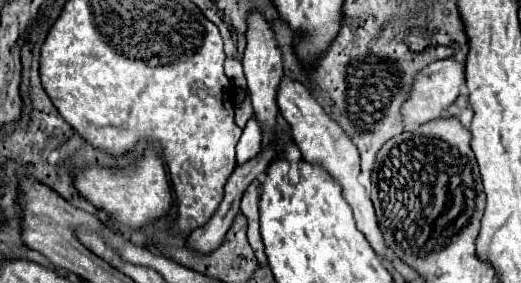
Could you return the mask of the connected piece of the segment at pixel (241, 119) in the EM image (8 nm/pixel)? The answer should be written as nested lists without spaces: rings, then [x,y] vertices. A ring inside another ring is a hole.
[[[245,96],[245,100],[243,100],[241,108],[239,108],[239,110],[235,110],[235,124],[237,124],[239,128],[243,128],[243,126],[245,126],[245,122],[251,118],[251,114],[253,114],[251,100],[249,100],[249,96]]]

